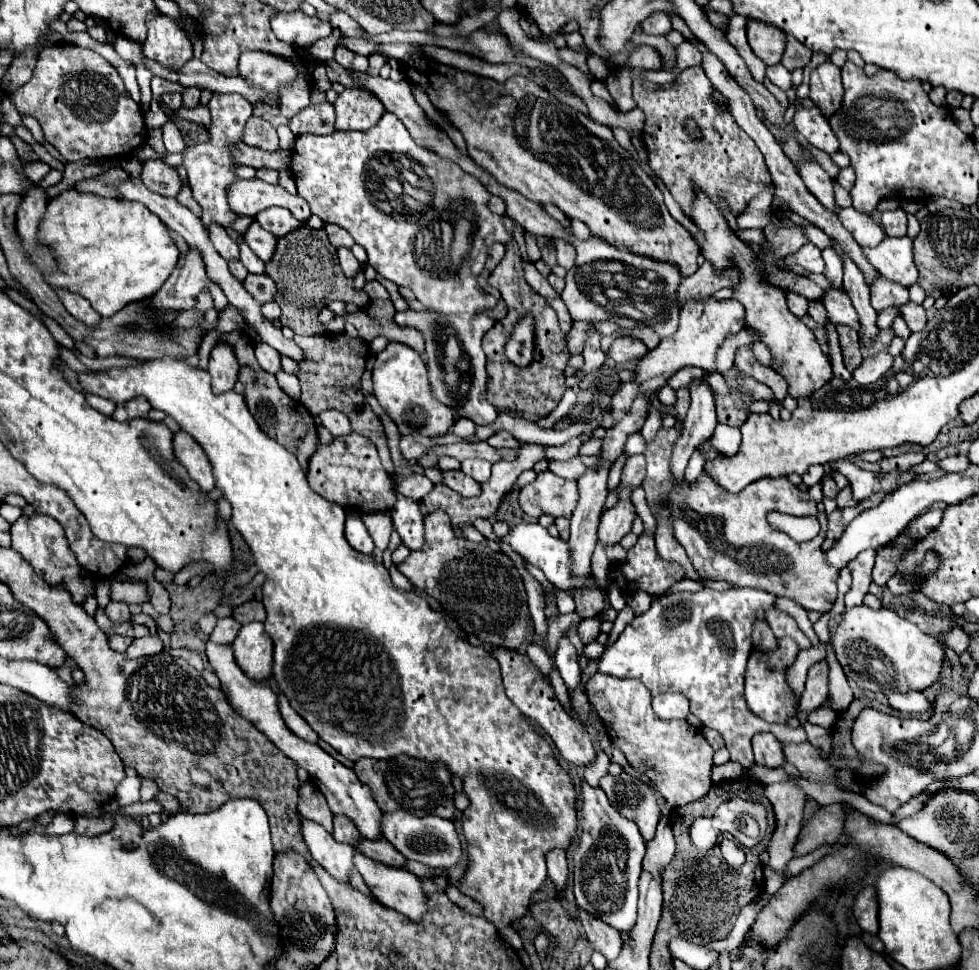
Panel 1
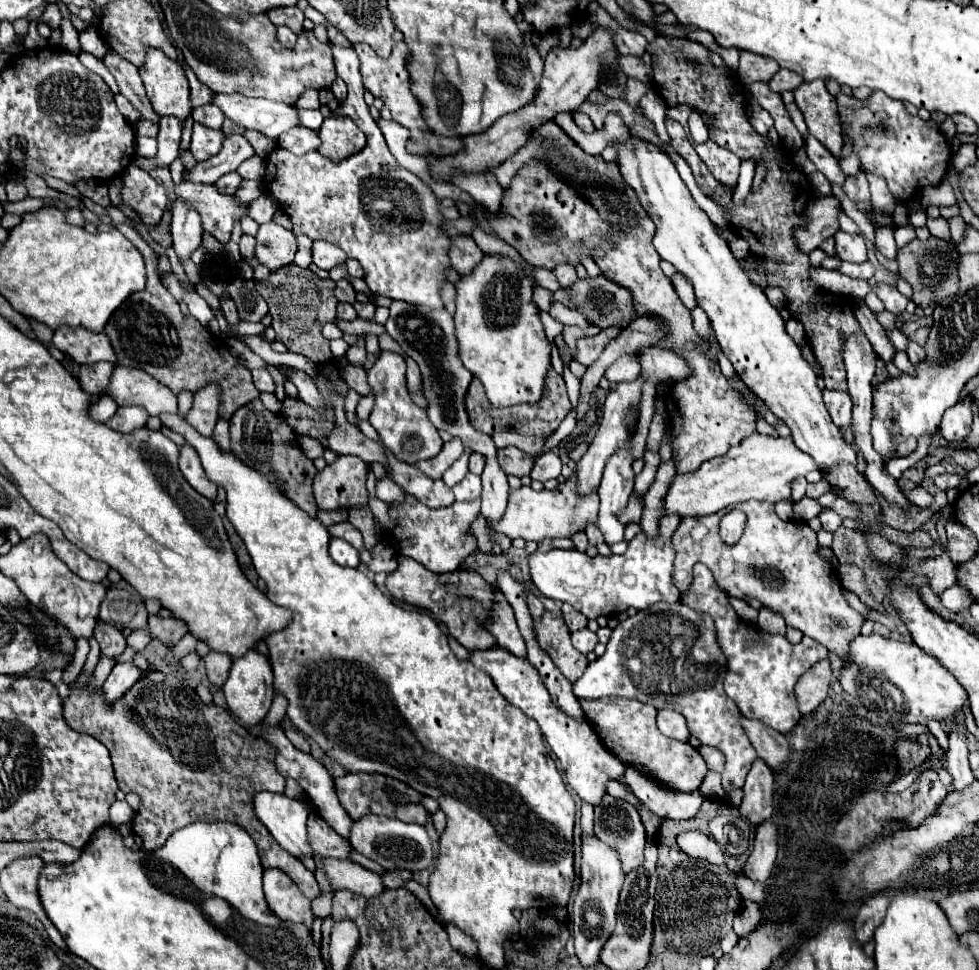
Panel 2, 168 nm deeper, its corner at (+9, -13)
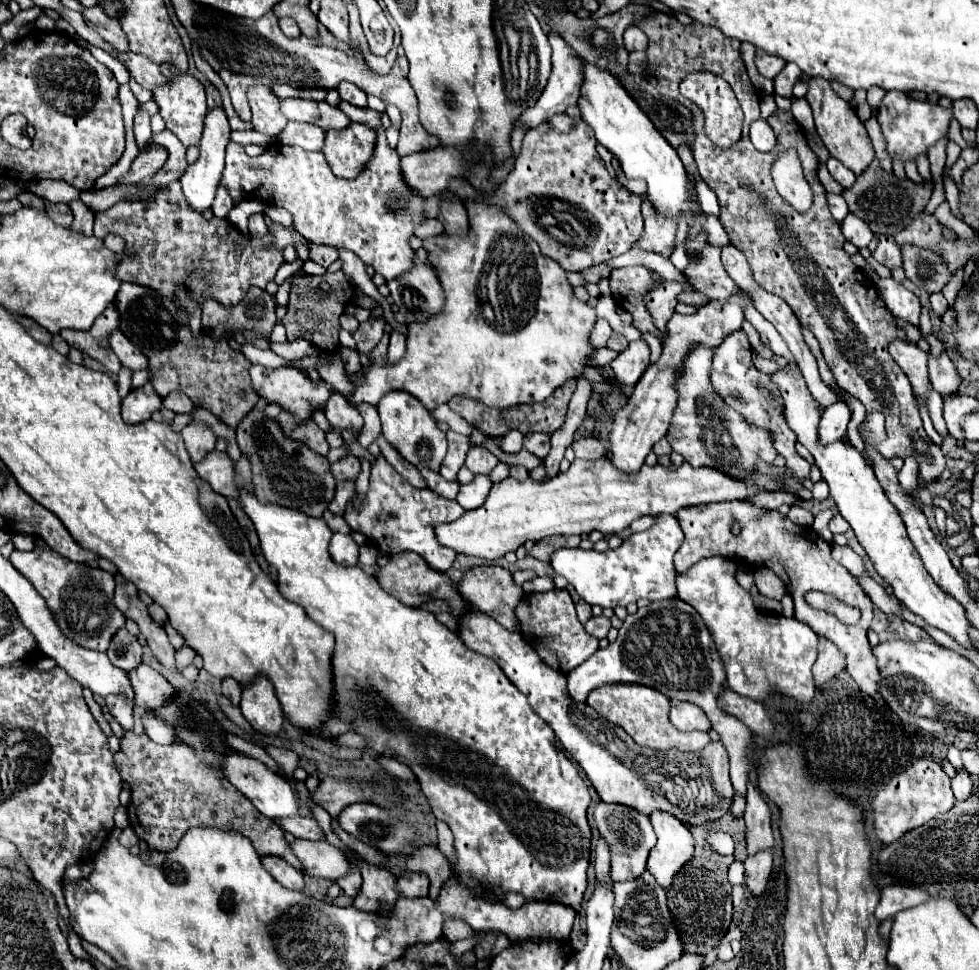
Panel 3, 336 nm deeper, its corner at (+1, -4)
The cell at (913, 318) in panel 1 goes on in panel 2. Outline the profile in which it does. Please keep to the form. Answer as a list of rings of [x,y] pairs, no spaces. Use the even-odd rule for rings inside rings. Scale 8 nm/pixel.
[[[914,341],[908,343],[908,351],[906,353],[908,353],[910,363],[914,363],[914,365],[918,365],[918,363],[922,363],[926,359],[926,351],[920,345],[916,345]]]

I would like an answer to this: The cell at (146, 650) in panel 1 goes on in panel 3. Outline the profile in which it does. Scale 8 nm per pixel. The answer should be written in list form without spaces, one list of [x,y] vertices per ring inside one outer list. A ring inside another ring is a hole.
[[[124,694],[106,696],[106,706],[122,728],[132,728],[132,710],[130,710],[130,704]]]

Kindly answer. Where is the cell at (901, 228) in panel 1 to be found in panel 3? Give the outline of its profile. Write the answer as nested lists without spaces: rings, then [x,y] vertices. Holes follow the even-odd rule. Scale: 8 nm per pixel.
[[[882,234],[880,236],[880,244],[874,252],[874,258],[884,264],[886,268],[894,268],[894,266],[902,266],[902,252],[900,252],[900,246],[896,244],[894,236],[886,236]]]

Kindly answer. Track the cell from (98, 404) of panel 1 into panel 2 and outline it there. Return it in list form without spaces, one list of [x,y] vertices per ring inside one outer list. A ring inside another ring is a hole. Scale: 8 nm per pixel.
[[[106,395],[106,397],[100,397],[100,399],[92,405],[90,415],[92,415],[96,421],[102,421],[102,423],[104,423],[104,421],[108,421],[108,419],[114,415],[116,407],[118,407],[116,401]]]

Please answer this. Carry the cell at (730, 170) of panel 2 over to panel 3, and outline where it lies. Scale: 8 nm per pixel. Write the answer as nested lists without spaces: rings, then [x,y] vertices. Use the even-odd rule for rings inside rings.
[[[698,72],[698,74],[682,80],[680,94],[688,96],[688,100],[694,102],[704,112],[704,132],[714,146],[732,148],[740,140],[744,116],[742,116],[742,108],[738,104],[736,96],[734,96],[730,84],[726,84],[726,80],[722,80],[720,76],[714,76],[710,72]]]

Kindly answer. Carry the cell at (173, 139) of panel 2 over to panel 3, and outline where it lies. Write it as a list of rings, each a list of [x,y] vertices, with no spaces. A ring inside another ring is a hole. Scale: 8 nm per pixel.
[[[152,146],[148,150],[140,150],[136,160],[132,162],[130,172],[120,180],[120,184],[126,184],[126,180],[142,180],[148,176],[154,176],[166,162],[166,148],[164,146]]]

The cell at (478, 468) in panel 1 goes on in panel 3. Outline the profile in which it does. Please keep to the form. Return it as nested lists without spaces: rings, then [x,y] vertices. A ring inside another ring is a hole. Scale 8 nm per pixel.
[[[476,474],[470,484],[460,486],[460,492],[458,492],[456,500],[462,504],[462,508],[474,510],[474,508],[478,508],[486,500],[490,488],[492,488],[490,478],[486,474]]]

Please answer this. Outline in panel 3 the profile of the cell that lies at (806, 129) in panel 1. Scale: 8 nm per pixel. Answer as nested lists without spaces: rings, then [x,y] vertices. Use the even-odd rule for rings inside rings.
[[[830,156],[830,158],[828,158],[826,166],[828,166],[828,170],[830,170],[832,178],[834,178],[836,182],[840,182],[844,188],[850,188],[850,184],[854,184],[856,174],[854,174],[850,168],[846,168],[840,160],[836,160],[834,156]]]

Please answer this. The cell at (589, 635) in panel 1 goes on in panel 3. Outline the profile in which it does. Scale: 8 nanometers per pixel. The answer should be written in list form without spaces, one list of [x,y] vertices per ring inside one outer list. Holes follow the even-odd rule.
[[[592,616],[588,622],[586,622],[586,632],[598,640],[606,638],[608,630],[610,630],[610,620],[606,616]]]

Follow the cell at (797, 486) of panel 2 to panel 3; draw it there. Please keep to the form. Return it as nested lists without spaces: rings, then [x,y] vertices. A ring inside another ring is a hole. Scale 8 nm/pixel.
[[[736,330],[716,348],[712,380],[714,380],[714,388],[718,388],[718,394],[724,396],[724,400],[726,400],[726,404],[730,404],[730,408],[736,408],[736,412],[742,412],[742,416],[746,416],[746,420],[750,420],[750,424],[754,422],[754,424],[760,424],[762,428],[770,428],[770,432],[774,436],[776,452],[786,458],[786,468],[794,474],[794,478],[800,484],[804,484],[810,476],[810,462],[804,460],[796,452],[796,448],[794,448],[796,436],[794,436],[794,432],[790,432],[790,426],[786,424],[786,420],[782,416],[782,404],[778,404],[778,396],[774,396],[774,388],[770,388],[768,374],[762,374],[752,364],[752,344],[744,330]]]

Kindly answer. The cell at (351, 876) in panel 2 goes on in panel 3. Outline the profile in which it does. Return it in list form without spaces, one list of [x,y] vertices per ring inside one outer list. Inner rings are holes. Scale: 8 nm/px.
[[[296,840],[292,850],[310,876],[338,880],[352,870],[348,856],[342,850],[330,846],[326,840]]]

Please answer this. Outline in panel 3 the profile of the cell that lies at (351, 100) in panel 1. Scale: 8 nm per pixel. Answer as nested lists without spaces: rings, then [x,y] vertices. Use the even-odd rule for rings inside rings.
[[[350,122],[342,130],[326,130],[326,144],[322,148],[328,164],[342,178],[354,178],[362,164],[370,160],[376,132],[360,122]]]

